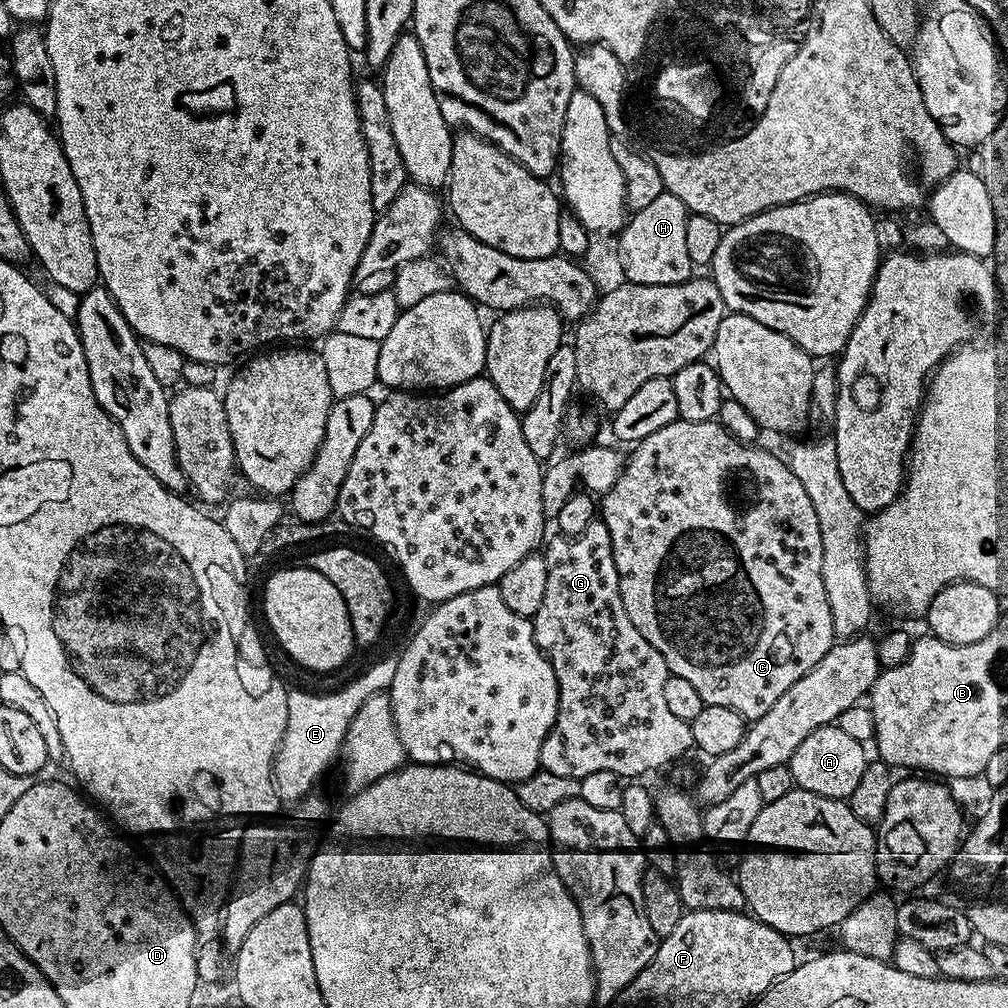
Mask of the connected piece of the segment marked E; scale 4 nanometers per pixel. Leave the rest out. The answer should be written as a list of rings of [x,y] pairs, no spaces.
[[[397,657],[386,658],[372,665],[342,690],[326,696],[310,694],[295,688],[289,691],[287,728],[272,763],[273,784],[281,803],[295,805],[315,789],[313,786],[322,772],[335,758],[337,761],[343,749],[344,738],[349,732],[350,722],[358,714],[358,710],[362,708],[367,698],[378,692],[387,691],[391,687],[397,662]]]

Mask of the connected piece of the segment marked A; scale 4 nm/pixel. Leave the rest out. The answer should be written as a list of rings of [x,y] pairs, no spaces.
[[[835,723],[825,724],[814,730],[810,738],[802,741],[802,746],[794,750],[788,759],[787,766],[792,772],[793,785],[807,792],[813,792],[826,798],[847,801],[850,794],[858,787],[862,778],[862,770],[866,770],[870,759],[869,753],[864,753],[865,745],[861,741],[850,738],[846,730],[842,730]]]

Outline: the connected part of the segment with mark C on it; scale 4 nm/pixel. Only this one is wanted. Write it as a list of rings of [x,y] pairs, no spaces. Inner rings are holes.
[[[677,418],[662,426],[662,430],[654,430],[654,434],[646,434],[646,438],[635,441],[633,448],[636,449],[627,453],[618,482],[614,482],[609,492],[603,493],[598,504],[599,519],[603,520],[606,530],[610,530],[622,606],[638,634],[662,654],[671,675],[686,678],[686,682],[694,685],[705,704],[730,706],[730,710],[738,710],[748,722],[762,718],[762,714],[766,714],[766,710],[770,710],[770,706],[774,706],[774,702],[778,702],[798,678],[818,666],[837,639],[826,596],[826,582],[822,580],[822,529],[818,526],[818,513],[810,503],[810,494],[806,494],[802,482],[794,478],[792,469],[781,457],[779,460],[764,448],[752,447],[756,446],[734,439],[716,420],[690,422]]]

